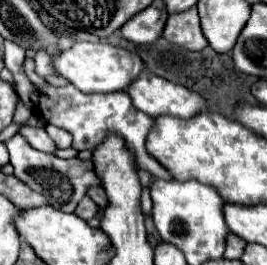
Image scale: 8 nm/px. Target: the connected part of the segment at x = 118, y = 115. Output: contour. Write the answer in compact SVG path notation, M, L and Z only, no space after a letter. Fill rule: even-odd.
M73 85L67 87L41 87L39 89L41 99L37 105L37 113L51 125L57 125L61 129L67 129L73 135L73 147L79 151L93 151L97 145L101 145L107 135L117 135L125 141L125 147L135 155L135 167L149 171L157 179L171 179L167 169L159 161L155 161L145 147L147 133L151 127L155 127L155 119L149 115L137 111L131 103L131 97L127 93L81 93Z

